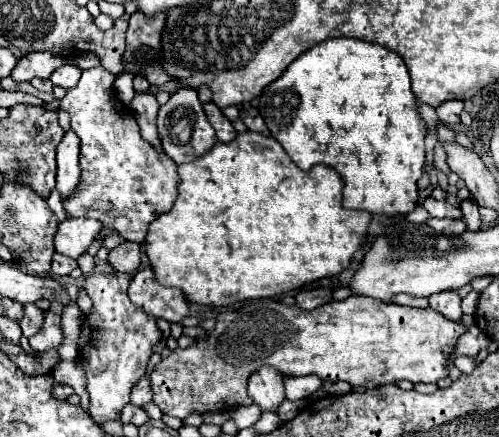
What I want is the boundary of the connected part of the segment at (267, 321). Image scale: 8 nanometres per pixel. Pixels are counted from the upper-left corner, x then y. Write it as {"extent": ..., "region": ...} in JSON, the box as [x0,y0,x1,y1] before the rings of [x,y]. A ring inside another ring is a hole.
{"extent":[150,296,464,420],"region":[[[350,296],[340,302],[332,300],[310,312],[274,300],[254,300],[238,310],[222,312],[216,320],[214,332],[210,332],[208,338],[200,338],[196,346],[172,350],[170,356],[154,368],[150,382],[158,408],[180,420],[190,414],[208,414],[246,404],[248,378],[262,366],[272,366],[282,376],[316,374],[322,382],[348,382],[364,388],[394,384],[398,380],[410,380],[414,384],[438,382],[448,376],[446,362],[454,352],[460,334],[464,334],[464,326],[460,322],[452,322],[432,308],[408,308],[368,296]]]}

